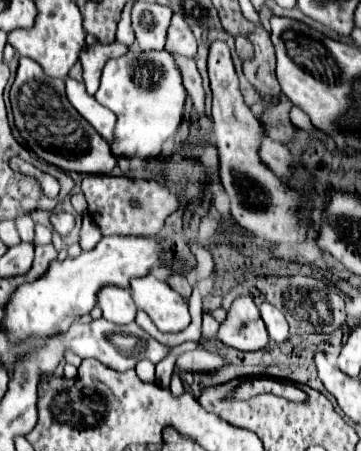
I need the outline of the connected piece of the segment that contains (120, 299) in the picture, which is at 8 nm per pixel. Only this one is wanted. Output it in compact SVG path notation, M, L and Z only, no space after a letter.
M106 285L98 291L98 307L102 309L102 315L108 321L114 321L118 325L132 323L136 315L130 291L116 285Z

